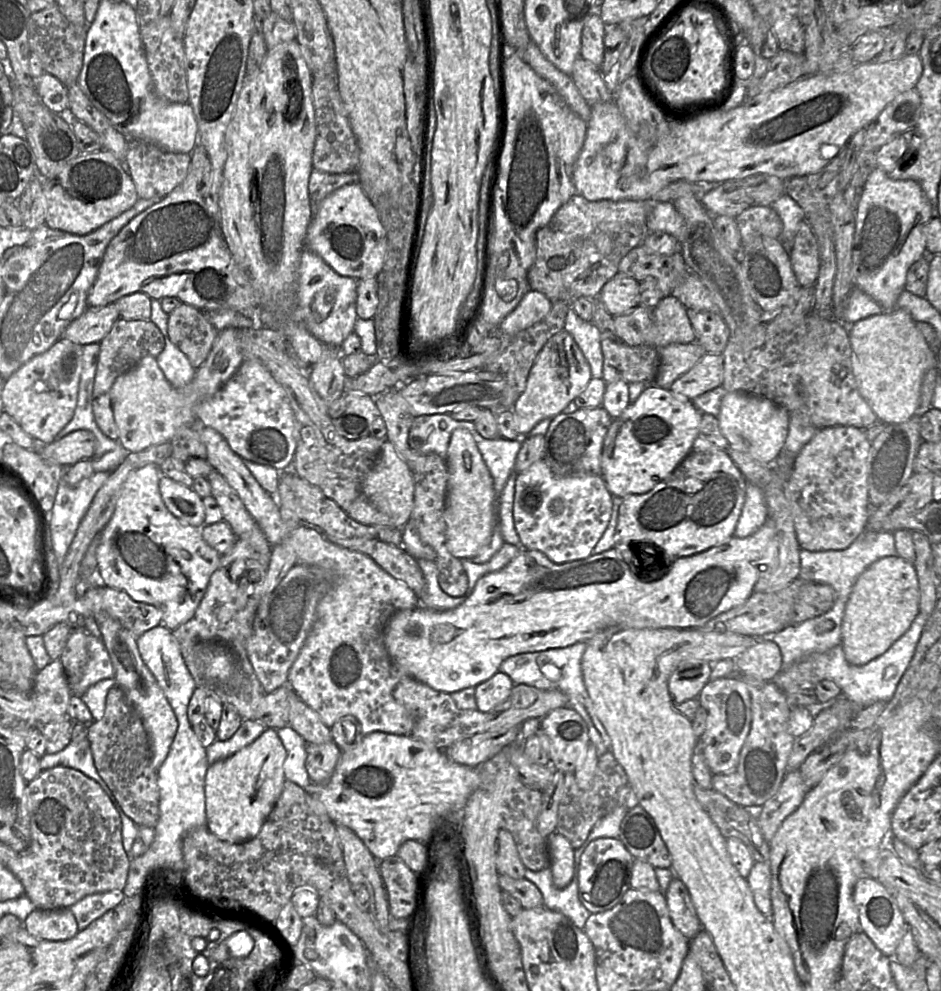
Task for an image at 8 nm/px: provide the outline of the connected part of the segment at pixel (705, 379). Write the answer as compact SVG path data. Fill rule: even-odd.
M705 354L690 370L676 379L668 390L692 401L696 396L721 387L724 380L722 354Z

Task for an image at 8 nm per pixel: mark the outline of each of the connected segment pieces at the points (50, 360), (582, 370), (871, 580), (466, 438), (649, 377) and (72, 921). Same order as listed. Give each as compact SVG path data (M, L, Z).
M61 337L48 350L34 356L5 380L3 411L26 433L43 443L53 442L73 417L83 369L82 346Z
M567 331L553 335L537 355L529 372L525 390L513 406L518 434L524 437L542 420L552 419L580 395L592 379L585 356Z
M895 556L872 564L857 580L842 621L842 647L848 663L862 666L885 653L918 616L919 601L918 578L912 563Z
M455 429L445 457L448 487L444 511L446 546L459 559L471 559L487 547L497 526L497 497L493 478L471 434Z
M601 335L603 380L606 385L618 381L627 384L653 383L659 368L658 349L653 346L630 346Z
M70 908L36 909L22 924L31 936L48 941L68 940L79 932L77 921Z

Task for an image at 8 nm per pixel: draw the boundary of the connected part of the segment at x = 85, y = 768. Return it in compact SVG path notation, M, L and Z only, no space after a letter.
M77 723L73 728L71 743L63 750L54 754L45 754L40 758L42 771L58 765L81 771L91 779L98 782L102 788L111 795L103 779L99 775L93 756L85 756L84 751L90 746L87 738L87 729L91 723Z

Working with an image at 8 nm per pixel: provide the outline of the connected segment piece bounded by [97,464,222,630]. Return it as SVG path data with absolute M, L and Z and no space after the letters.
M159 464L129 473L118 492L113 515L99 533L97 566L103 585L123 590L134 600L159 608L163 614L161 625L174 630L194 617L222 554L204 540L200 527L184 525L171 514L160 493L160 479Z

